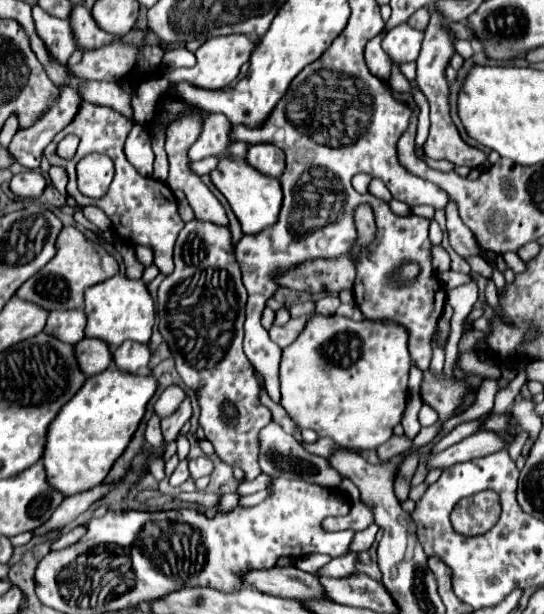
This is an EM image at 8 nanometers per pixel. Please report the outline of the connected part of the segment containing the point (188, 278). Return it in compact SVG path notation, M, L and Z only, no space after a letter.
M191 220L177 236L173 258L175 258L175 270L159 286L159 304L157 304L159 332L163 334L163 340L171 348L171 356L175 358L177 372L181 374L185 386L197 390L197 398L201 406L199 424L205 432L205 438L213 444L215 453L223 462L232 468L241 468L245 480L253 480L261 473L257 436L261 428L269 424L271 412L259 400L261 388L255 378L255 368L251 366L249 358L243 354L243 346L241 346L243 322L223 318L223 314L229 312L245 312L245 302L247 302L247 292L241 282L241 270L233 252L231 232L227 226L217 228L217 224L209 224L205 220Z

